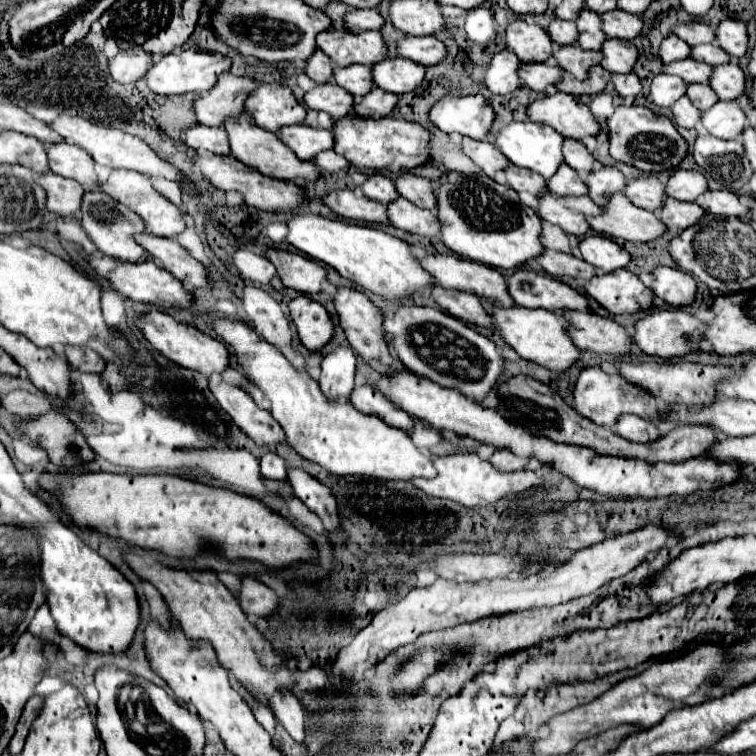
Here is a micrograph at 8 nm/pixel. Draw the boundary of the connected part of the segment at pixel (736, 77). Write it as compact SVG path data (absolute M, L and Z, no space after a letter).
M737 63L717 65L713 67L709 85L721 101L735 101L745 95L745 73Z

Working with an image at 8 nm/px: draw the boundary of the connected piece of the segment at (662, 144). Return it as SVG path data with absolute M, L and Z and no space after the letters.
M617 107L615 113L609 117L609 153L613 159L633 165L641 171L647 173L661 173L661 171L675 171L683 159L689 153L689 145L687 141L679 135L679 131L675 129L675 125L663 117L653 113L647 107Z

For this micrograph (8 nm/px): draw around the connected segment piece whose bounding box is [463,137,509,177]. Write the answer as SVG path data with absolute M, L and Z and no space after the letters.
M465 137L463 139L463 151L467 157L471 157L489 177L495 177L497 171L505 171L509 165L509 159L489 141L475 141Z

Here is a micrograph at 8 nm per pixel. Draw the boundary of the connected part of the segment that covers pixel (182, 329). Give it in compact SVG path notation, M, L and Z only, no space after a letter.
M151 311L147 315L143 315L141 319L137 319L137 327L141 329L141 333L145 335L145 339L157 349L161 351L165 357L169 357L171 361L175 361L177 365L181 367L187 367L187 369L195 369L199 373L203 373L205 377L209 377L211 373L223 373L225 369L229 369L229 351L227 347L201 333L199 329L191 327L191 325L185 325L185 323L177 323L171 315L167 313L161 313L161 311Z

